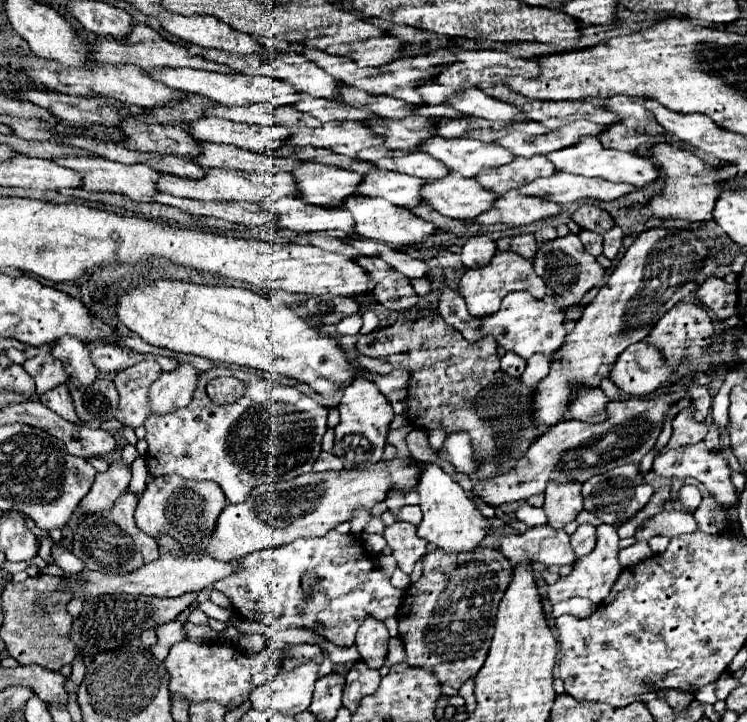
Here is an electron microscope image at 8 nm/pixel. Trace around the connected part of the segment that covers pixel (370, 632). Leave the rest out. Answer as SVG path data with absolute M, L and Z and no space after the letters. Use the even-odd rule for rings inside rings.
M367 617L367 621L363 621L363 625L359 627L355 645L357 645L363 661L371 669L381 669L385 665L387 643L389 643L387 627L379 625L379 621L371 621L371 617Z

